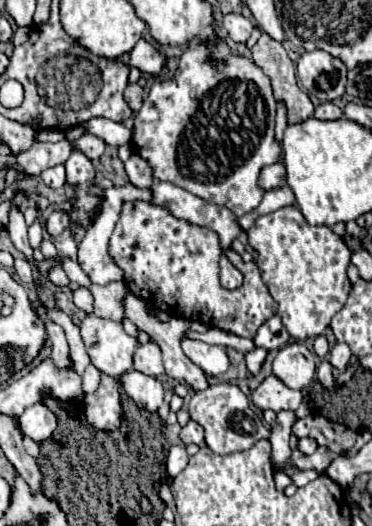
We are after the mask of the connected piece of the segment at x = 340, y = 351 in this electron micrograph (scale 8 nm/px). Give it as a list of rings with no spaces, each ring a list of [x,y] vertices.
[[[336,343],[332,349],[330,349],[330,355],[328,355],[332,367],[336,367],[338,371],[344,371],[350,363],[352,363],[352,353],[350,353],[350,347],[346,343]]]

